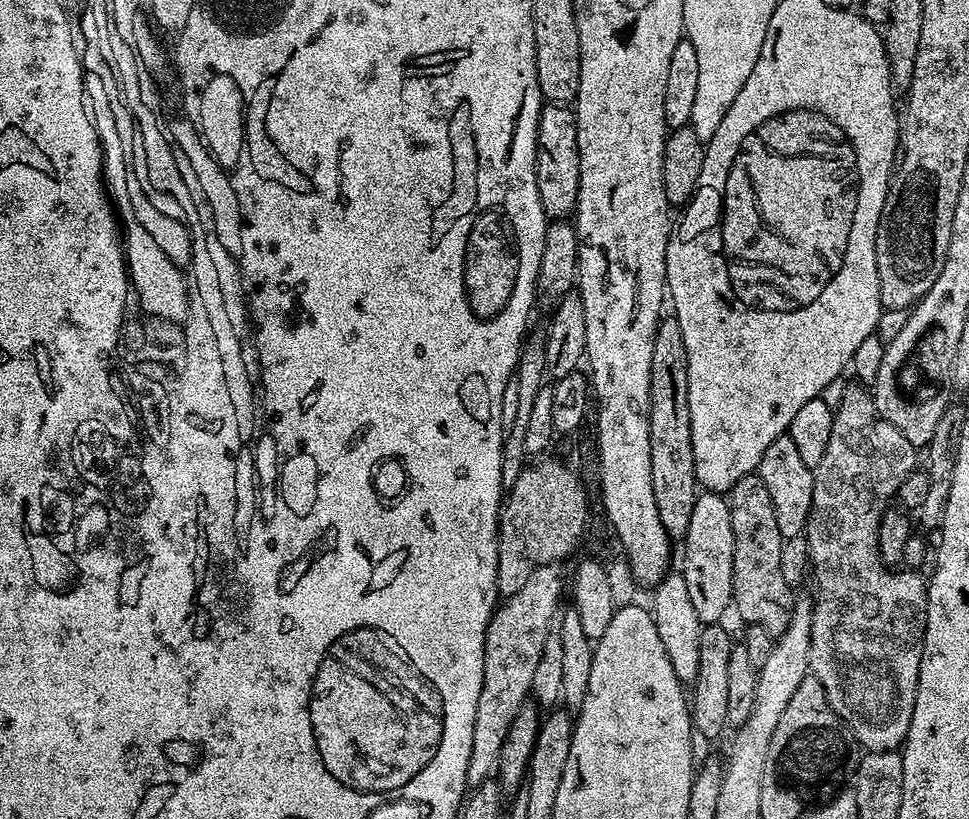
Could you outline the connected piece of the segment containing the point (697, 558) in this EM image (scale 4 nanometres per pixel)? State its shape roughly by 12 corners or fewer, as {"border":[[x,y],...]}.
{"border":[[701,491],[682,571],[701,625],[733,607],[734,526],[721,493]]}

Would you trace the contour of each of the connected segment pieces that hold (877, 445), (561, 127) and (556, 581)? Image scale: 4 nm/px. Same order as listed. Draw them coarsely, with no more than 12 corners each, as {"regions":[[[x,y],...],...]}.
{"regions":[[[852,382],[812,473],[810,672],[857,745],[914,718],[928,613],[878,526],[918,450]],[[545,103],[536,181],[549,221],[575,213],[580,155],[575,111]],[[559,563],[492,614],[466,778],[497,771],[561,607]]]}

